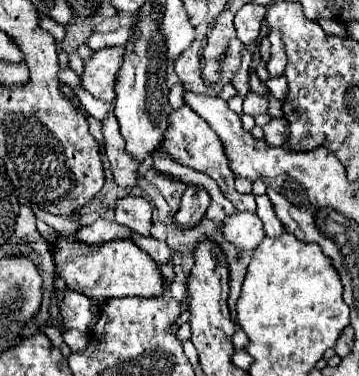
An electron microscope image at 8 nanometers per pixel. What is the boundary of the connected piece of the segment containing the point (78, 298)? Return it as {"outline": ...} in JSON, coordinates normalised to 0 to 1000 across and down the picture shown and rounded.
{"outline":[[[184,769],[178,795],[167,806],[167,838],[184,875],[217,875],[228,886],[251,886],[279,843],[279,827],[251,790]]]}

